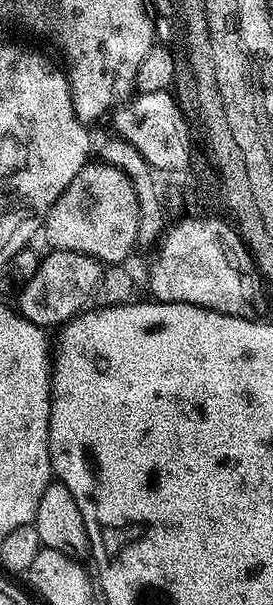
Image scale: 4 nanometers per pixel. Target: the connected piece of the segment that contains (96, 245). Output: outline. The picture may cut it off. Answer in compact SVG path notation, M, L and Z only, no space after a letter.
M87 162L68 182L64 194L56 198L56 202L48 210L44 221L44 236L50 243L49 247L55 252L79 252L85 256L91 256L103 266L125 265L134 243L139 243L140 210L138 209L136 192L132 182L114 165L101 162Z

